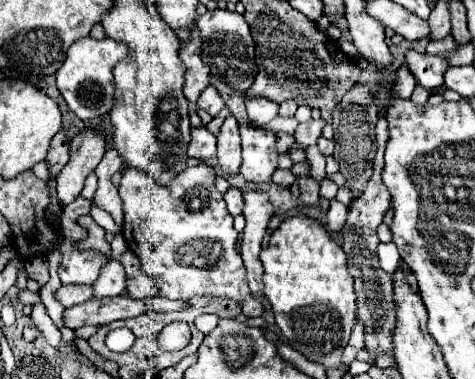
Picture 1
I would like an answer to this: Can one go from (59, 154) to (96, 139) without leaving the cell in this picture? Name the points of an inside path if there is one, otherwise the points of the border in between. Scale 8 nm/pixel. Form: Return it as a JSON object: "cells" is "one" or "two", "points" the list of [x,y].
{"cells":"two","points":[[54,178],[59,175],[59,172],[61,172],[61,170],[65,167],[65,164],[67,164],[67,162],[69,161],[70,141]]}

